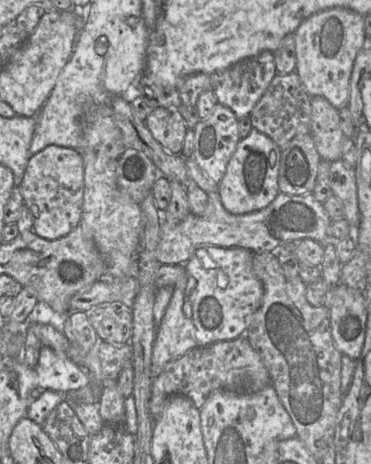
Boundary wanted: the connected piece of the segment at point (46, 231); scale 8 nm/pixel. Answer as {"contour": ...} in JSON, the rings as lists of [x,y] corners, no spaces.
{"contour":[[[57,145],[45,147],[30,157],[19,188],[24,204],[33,215],[34,233],[47,240],[66,236],[80,224],[82,218],[84,194],[82,152]]]}

